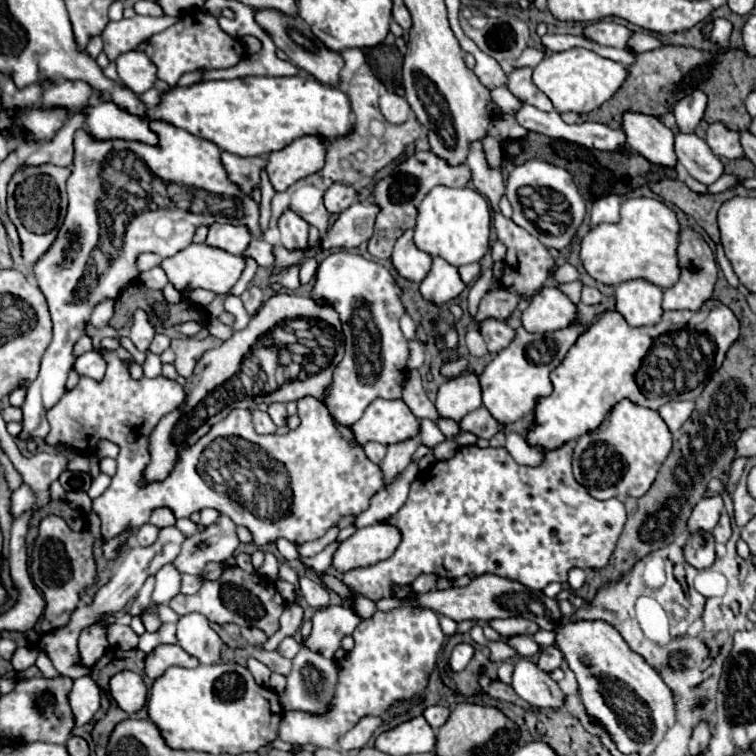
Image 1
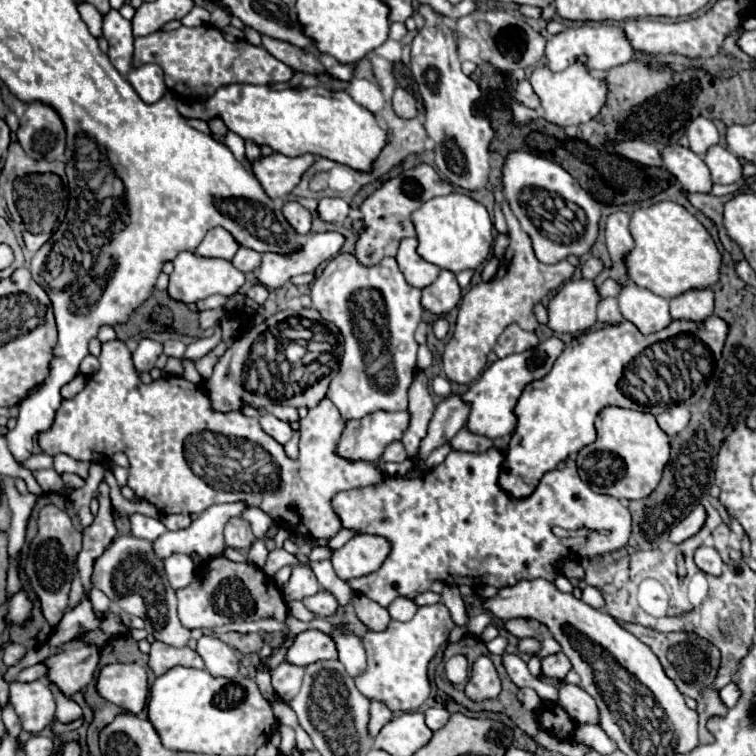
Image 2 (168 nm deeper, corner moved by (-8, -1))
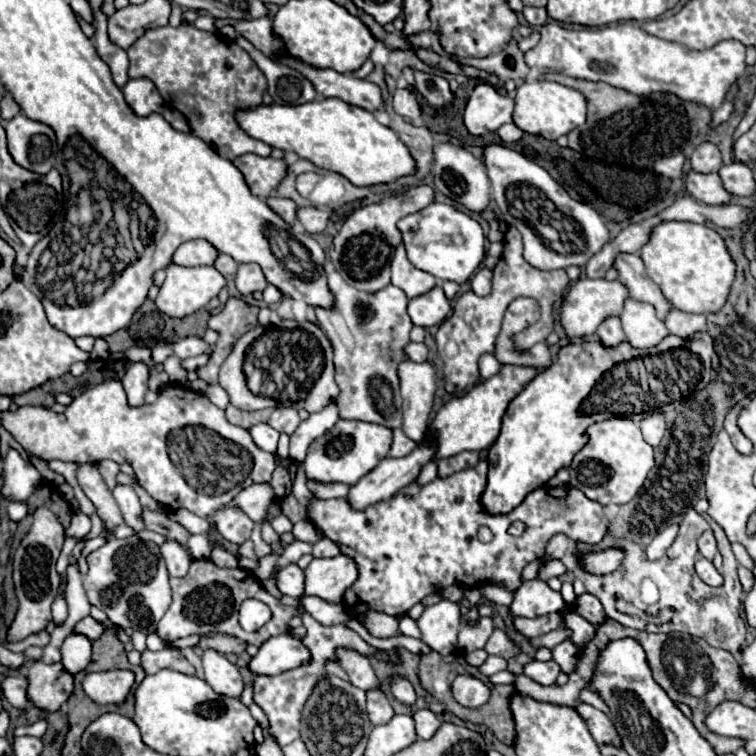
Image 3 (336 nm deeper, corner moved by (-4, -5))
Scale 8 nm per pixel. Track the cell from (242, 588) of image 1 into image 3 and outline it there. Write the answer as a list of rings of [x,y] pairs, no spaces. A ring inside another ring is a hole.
[[[193,560],[185,578],[171,578],[171,590],[173,590],[171,608],[165,612],[157,628],[157,634],[163,640],[175,640],[189,634],[209,632],[223,632],[235,636],[239,606],[243,604],[243,600],[257,598],[265,604],[279,604],[261,586],[261,582],[253,578],[251,572],[245,572],[243,568],[219,568],[211,560]]]

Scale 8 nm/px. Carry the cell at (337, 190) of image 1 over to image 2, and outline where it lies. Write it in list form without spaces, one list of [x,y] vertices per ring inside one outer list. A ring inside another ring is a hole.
[[[321,198],[317,202],[317,214],[323,222],[343,222],[349,214],[349,204],[341,198]]]

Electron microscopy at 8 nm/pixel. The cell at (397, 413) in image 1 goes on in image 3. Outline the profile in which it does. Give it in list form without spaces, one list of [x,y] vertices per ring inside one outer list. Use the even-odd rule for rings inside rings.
[[[339,420],[327,434],[319,436],[311,444],[305,458],[305,474],[307,478],[319,480],[319,482],[345,482],[353,486],[387,456],[391,446],[391,436],[393,436],[393,430],[381,428],[381,424]]]

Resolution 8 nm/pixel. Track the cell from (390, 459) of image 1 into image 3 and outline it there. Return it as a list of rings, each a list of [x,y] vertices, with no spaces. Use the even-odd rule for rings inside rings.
[[[403,362],[399,366],[403,426],[401,430],[415,442],[421,442],[429,426],[429,414],[435,398],[435,368],[429,362]]]

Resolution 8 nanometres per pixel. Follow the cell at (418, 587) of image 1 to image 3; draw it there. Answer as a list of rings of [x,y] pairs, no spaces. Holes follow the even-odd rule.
[[[407,614],[399,618],[399,632],[405,634],[405,636],[413,636],[413,638],[419,638],[421,636],[415,620],[411,616],[407,616]]]

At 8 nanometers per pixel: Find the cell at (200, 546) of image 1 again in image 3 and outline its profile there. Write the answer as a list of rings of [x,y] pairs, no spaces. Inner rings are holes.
[[[221,508],[211,516],[217,524],[217,532],[231,544],[243,544],[249,540],[253,530],[253,520],[237,508]]]

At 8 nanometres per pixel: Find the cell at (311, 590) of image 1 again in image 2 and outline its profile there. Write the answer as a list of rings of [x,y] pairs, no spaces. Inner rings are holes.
[[[301,564],[301,566],[293,566],[291,570],[291,578],[283,590],[283,598],[289,600],[303,600],[305,596],[313,596],[319,592],[319,582],[315,578],[315,574],[311,572],[309,566]]]

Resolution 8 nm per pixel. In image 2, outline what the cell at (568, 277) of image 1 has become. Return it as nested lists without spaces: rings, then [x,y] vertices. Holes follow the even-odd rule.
[[[589,258],[585,264],[581,264],[581,272],[583,272],[583,278],[589,278],[589,280],[593,280],[593,278],[597,278],[599,274],[601,274],[601,270],[603,270],[603,262],[599,260],[599,258]]]

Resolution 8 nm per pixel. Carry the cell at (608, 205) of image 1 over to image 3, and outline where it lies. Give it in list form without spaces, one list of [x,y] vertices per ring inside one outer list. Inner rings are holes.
[[[625,252],[617,254],[613,268],[619,272],[617,280],[625,284],[625,288],[629,290],[629,296],[635,300],[653,304],[657,310],[657,316],[663,320],[665,314],[671,310],[671,304],[665,300],[659,286],[647,278],[647,272],[643,268],[639,254],[625,254]]]

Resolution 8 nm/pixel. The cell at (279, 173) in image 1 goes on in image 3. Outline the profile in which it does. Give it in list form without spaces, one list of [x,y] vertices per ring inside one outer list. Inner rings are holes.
[[[245,154],[245,156],[237,156],[233,160],[233,164],[243,172],[251,192],[257,198],[269,198],[277,186],[281,184],[281,180],[287,176],[287,160],[285,158],[263,158],[257,154]]]

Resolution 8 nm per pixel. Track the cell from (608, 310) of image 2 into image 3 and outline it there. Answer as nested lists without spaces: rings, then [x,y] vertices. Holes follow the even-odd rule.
[[[609,316],[605,318],[599,328],[597,328],[597,336],[605,346],[617,346],[619,342],[625,340],[625,332],[621,328],[621,320],[619,316]]]

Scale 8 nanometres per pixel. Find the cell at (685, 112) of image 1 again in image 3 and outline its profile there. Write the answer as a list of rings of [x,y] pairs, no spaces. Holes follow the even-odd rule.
[[[705,140],[701,144],[695,146],[693,154],[691,154],[691,168],[697,172],[717,172],[721,166],[721,154],[719,148]]]

